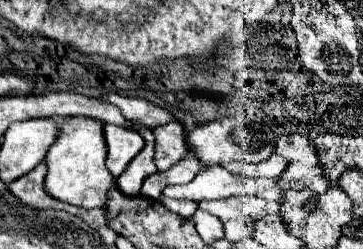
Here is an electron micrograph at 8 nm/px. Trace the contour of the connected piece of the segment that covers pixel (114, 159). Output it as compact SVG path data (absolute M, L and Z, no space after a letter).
M103 124L103 138L107 144L107 168L113 176L119 176L133 156L143 148L143 138L135 130L123 126Z

